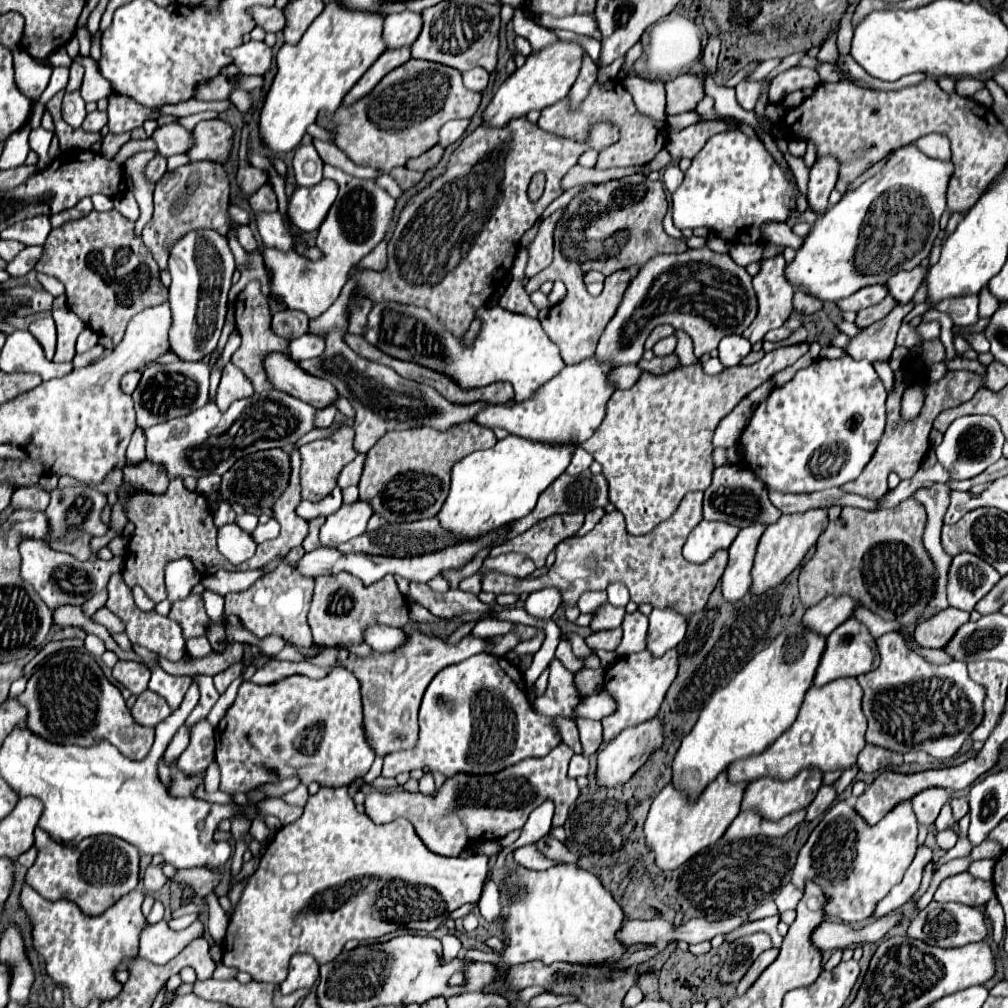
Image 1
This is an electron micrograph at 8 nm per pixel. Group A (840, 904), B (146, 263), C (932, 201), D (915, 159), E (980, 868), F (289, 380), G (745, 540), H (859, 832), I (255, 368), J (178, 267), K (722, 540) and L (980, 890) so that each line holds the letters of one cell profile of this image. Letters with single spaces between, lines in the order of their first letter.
A H
B
C D
E
F
G
I
J
K
L

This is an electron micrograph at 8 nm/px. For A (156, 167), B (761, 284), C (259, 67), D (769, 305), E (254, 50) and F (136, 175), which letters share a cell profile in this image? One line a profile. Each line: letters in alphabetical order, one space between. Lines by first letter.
A
B D
C E
F

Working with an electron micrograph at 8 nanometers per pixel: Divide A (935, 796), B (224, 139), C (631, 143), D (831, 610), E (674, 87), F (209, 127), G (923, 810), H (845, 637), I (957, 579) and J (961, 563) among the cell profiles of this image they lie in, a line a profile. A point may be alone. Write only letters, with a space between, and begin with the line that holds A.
A G
B F
C
D
E
H
I J

